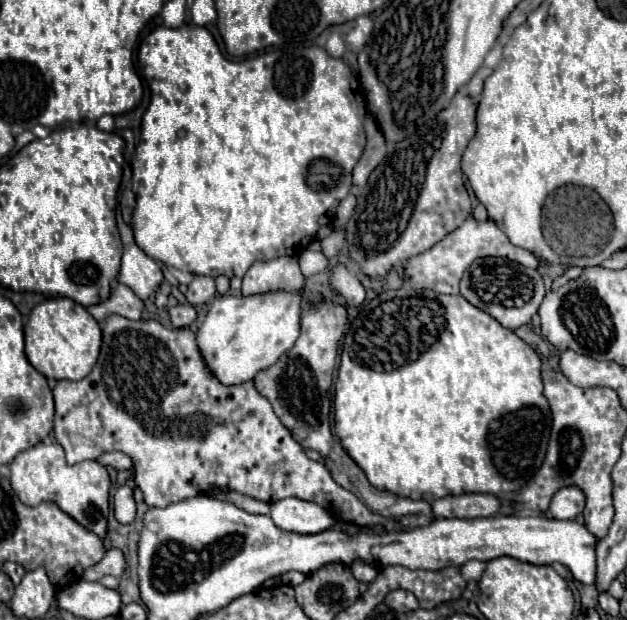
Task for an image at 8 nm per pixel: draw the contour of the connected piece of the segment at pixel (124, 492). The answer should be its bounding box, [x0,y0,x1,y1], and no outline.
[114,484,136,524]

